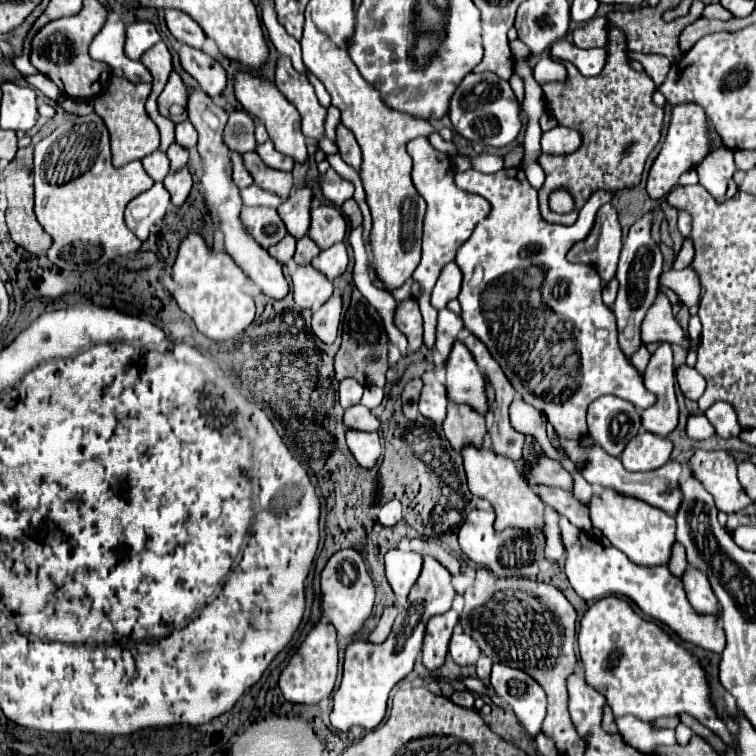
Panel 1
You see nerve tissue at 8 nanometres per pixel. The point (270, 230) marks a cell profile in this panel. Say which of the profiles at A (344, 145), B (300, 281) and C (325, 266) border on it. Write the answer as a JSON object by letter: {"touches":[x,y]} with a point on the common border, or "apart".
{"A":"apart","B":"apart","C":"apart"}

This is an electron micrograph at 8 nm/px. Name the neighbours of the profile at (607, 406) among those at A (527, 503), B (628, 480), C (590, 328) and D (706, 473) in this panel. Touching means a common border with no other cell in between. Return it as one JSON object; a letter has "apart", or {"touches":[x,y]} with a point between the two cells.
{"A":"apart","B":{"touches":[606,451]},"C":{"touches":[604,395]},"D":"apart"}

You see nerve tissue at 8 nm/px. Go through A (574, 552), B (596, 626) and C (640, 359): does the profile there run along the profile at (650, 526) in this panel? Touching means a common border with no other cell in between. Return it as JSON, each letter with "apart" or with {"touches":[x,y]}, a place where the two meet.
{"A":{"touches":[636,563]},"B":"apart","C":"apart"}

